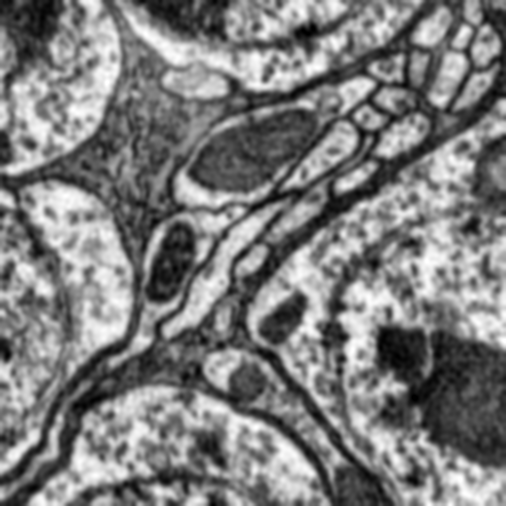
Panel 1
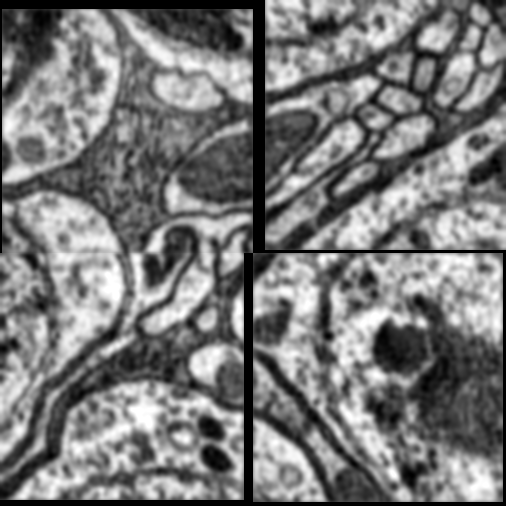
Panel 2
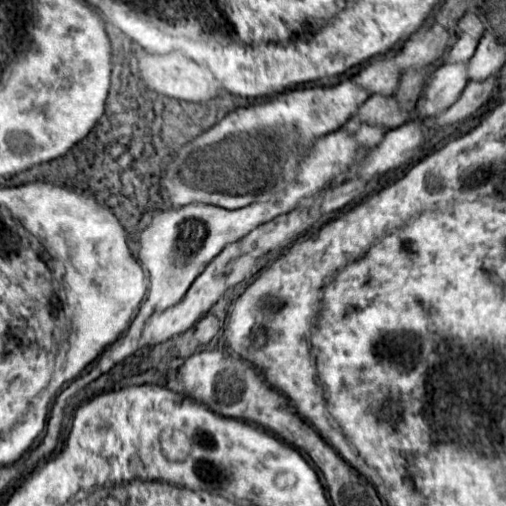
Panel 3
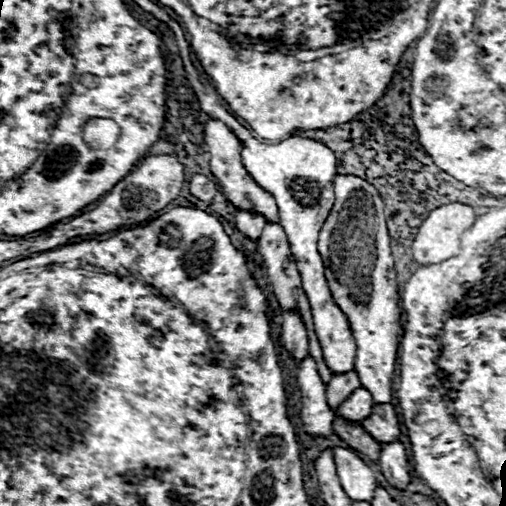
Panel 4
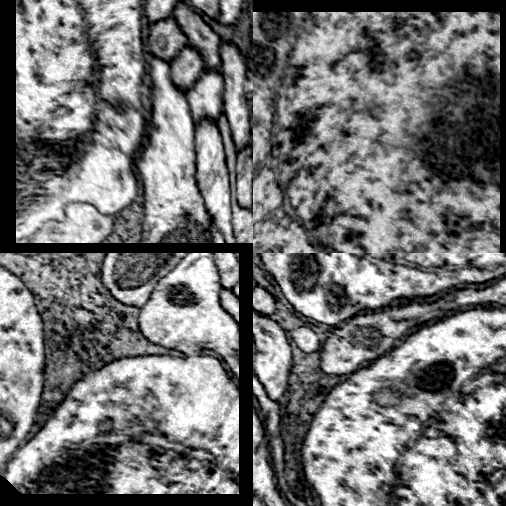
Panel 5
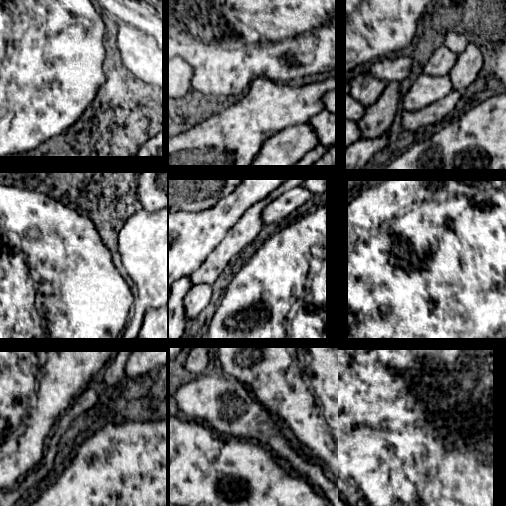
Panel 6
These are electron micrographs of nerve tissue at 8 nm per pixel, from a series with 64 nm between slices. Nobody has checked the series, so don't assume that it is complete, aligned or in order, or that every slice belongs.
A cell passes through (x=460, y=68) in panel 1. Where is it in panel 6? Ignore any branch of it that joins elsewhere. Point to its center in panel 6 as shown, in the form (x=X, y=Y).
(x=429, y=89)

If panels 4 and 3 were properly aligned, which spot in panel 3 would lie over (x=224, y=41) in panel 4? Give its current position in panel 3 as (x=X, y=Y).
(x=63, y=348)

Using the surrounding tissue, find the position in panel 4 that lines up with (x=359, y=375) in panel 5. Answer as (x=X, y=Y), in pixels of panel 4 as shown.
(x=135, y=153)

